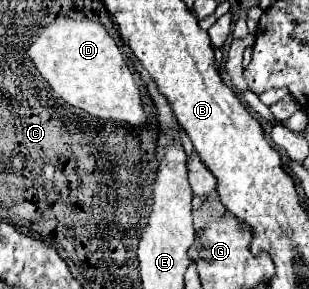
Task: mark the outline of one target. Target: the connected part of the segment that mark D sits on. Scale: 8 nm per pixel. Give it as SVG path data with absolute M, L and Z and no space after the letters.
M59 17L53 23L49 23L37 37L35 43L29 45L27 55L31 57L33 65L39 67L39 73L43 79L51 85L51 89L61 97L65 103L79 107L87 111L89 115L95 115L99 119L107 121L123 121L131 125L143 125L145 113L141 107L141 95L133 81L133 73L129 71L127 63L123 61L123 53L117 47L117 41L105 31L105 27L91 19L71 19L71 17Z

